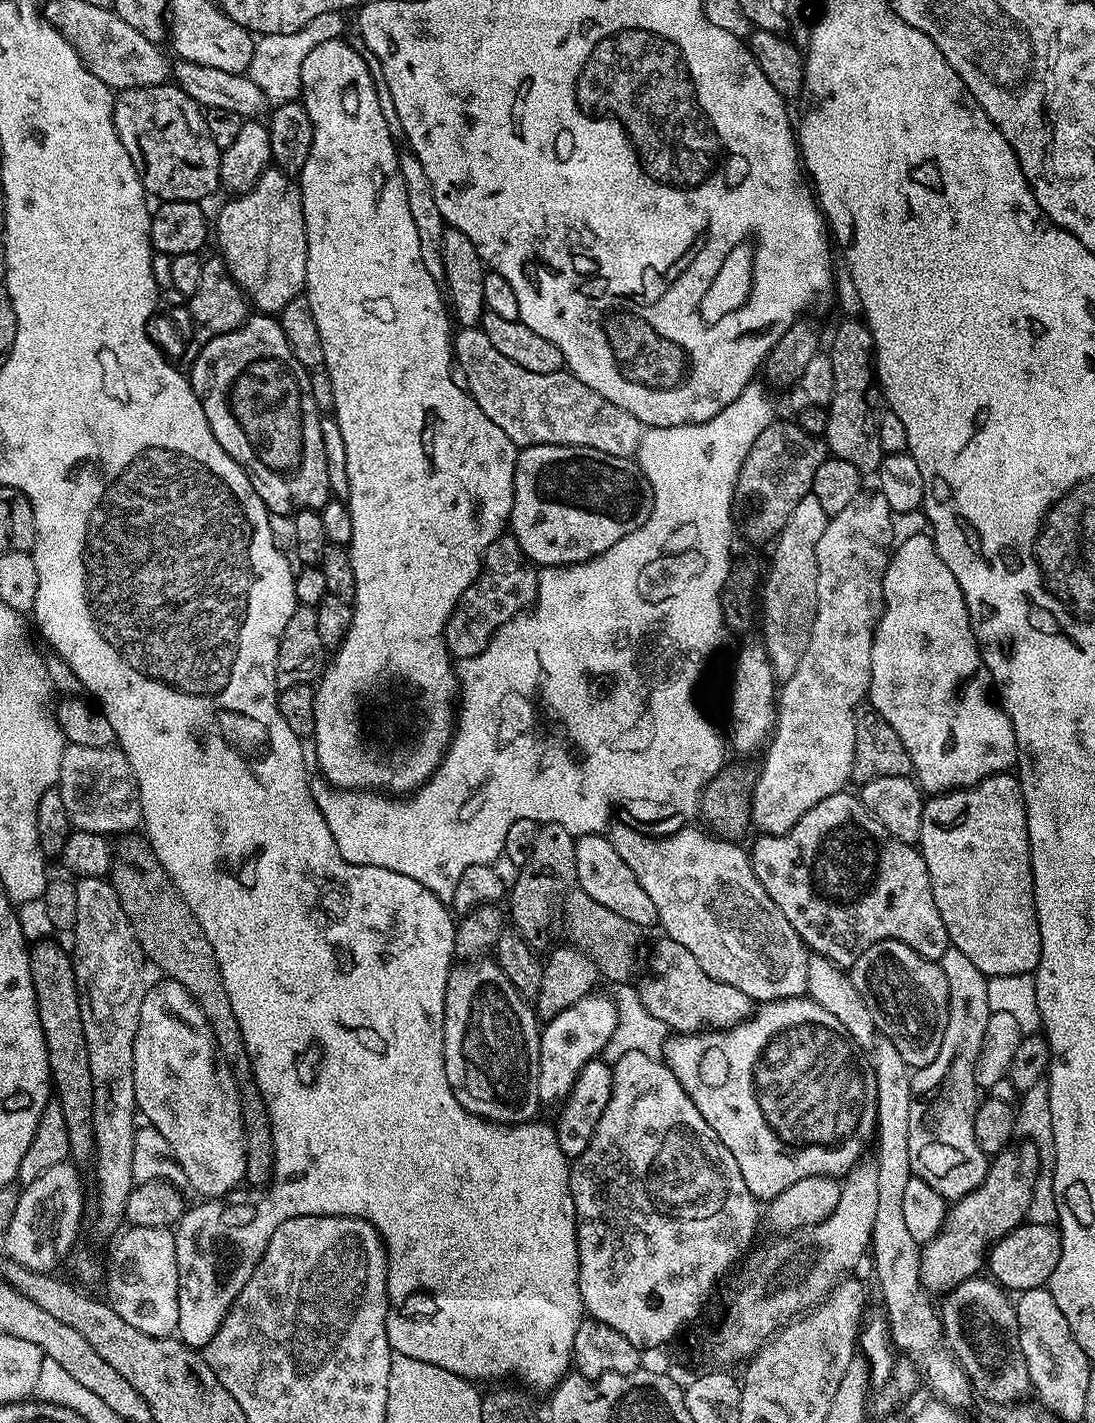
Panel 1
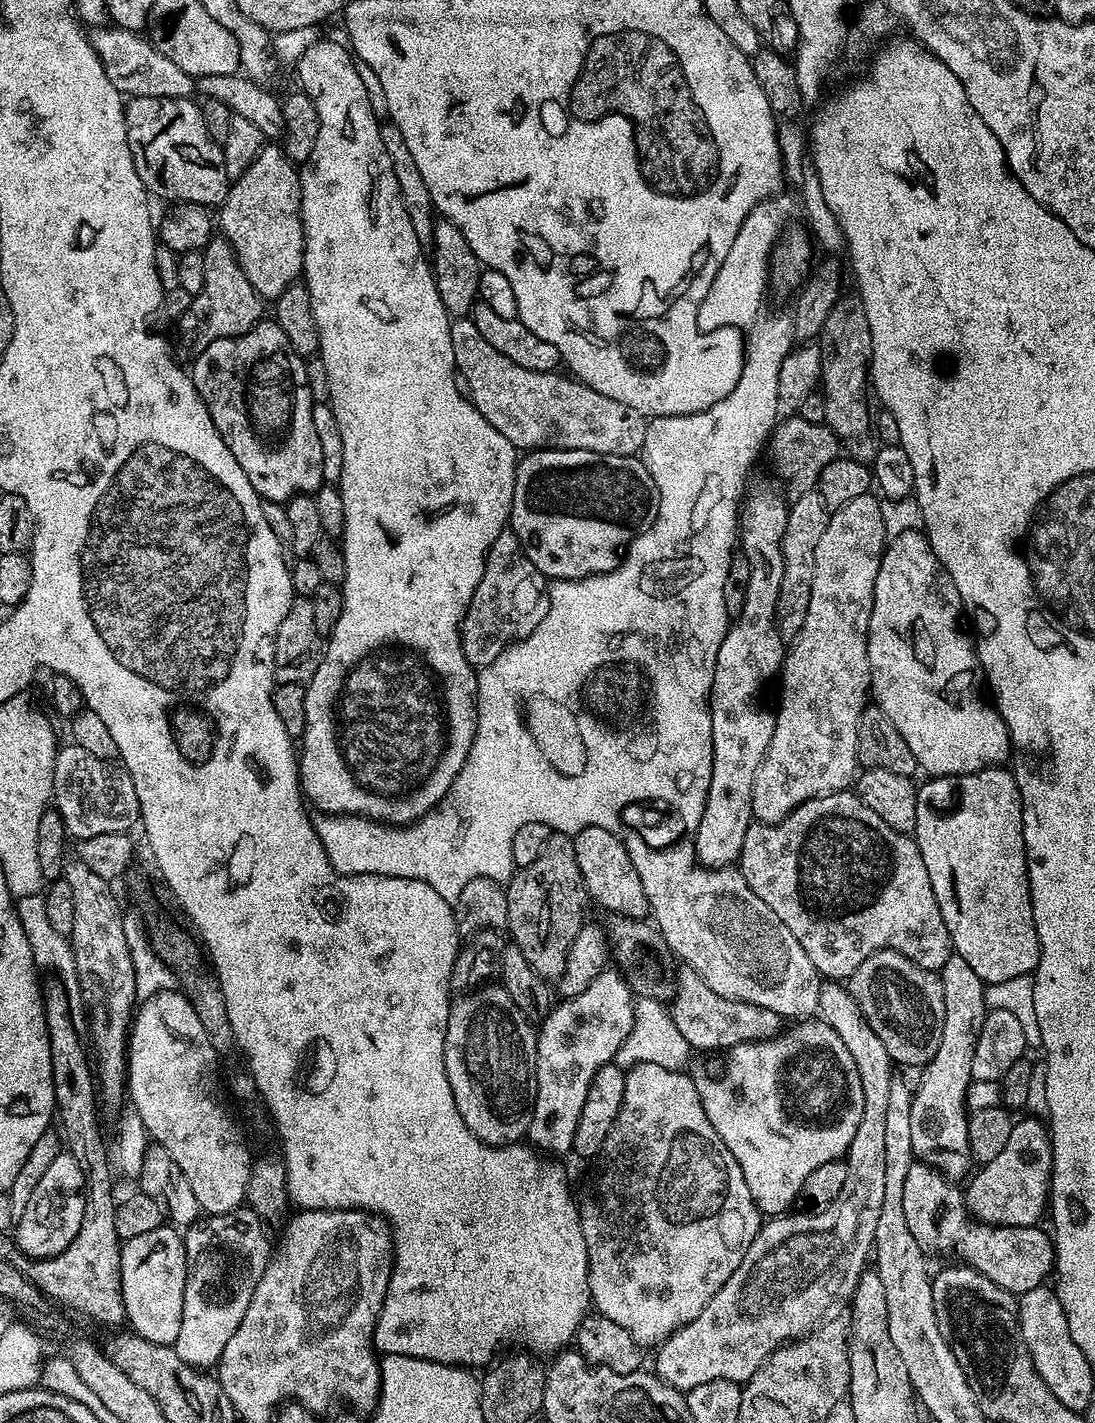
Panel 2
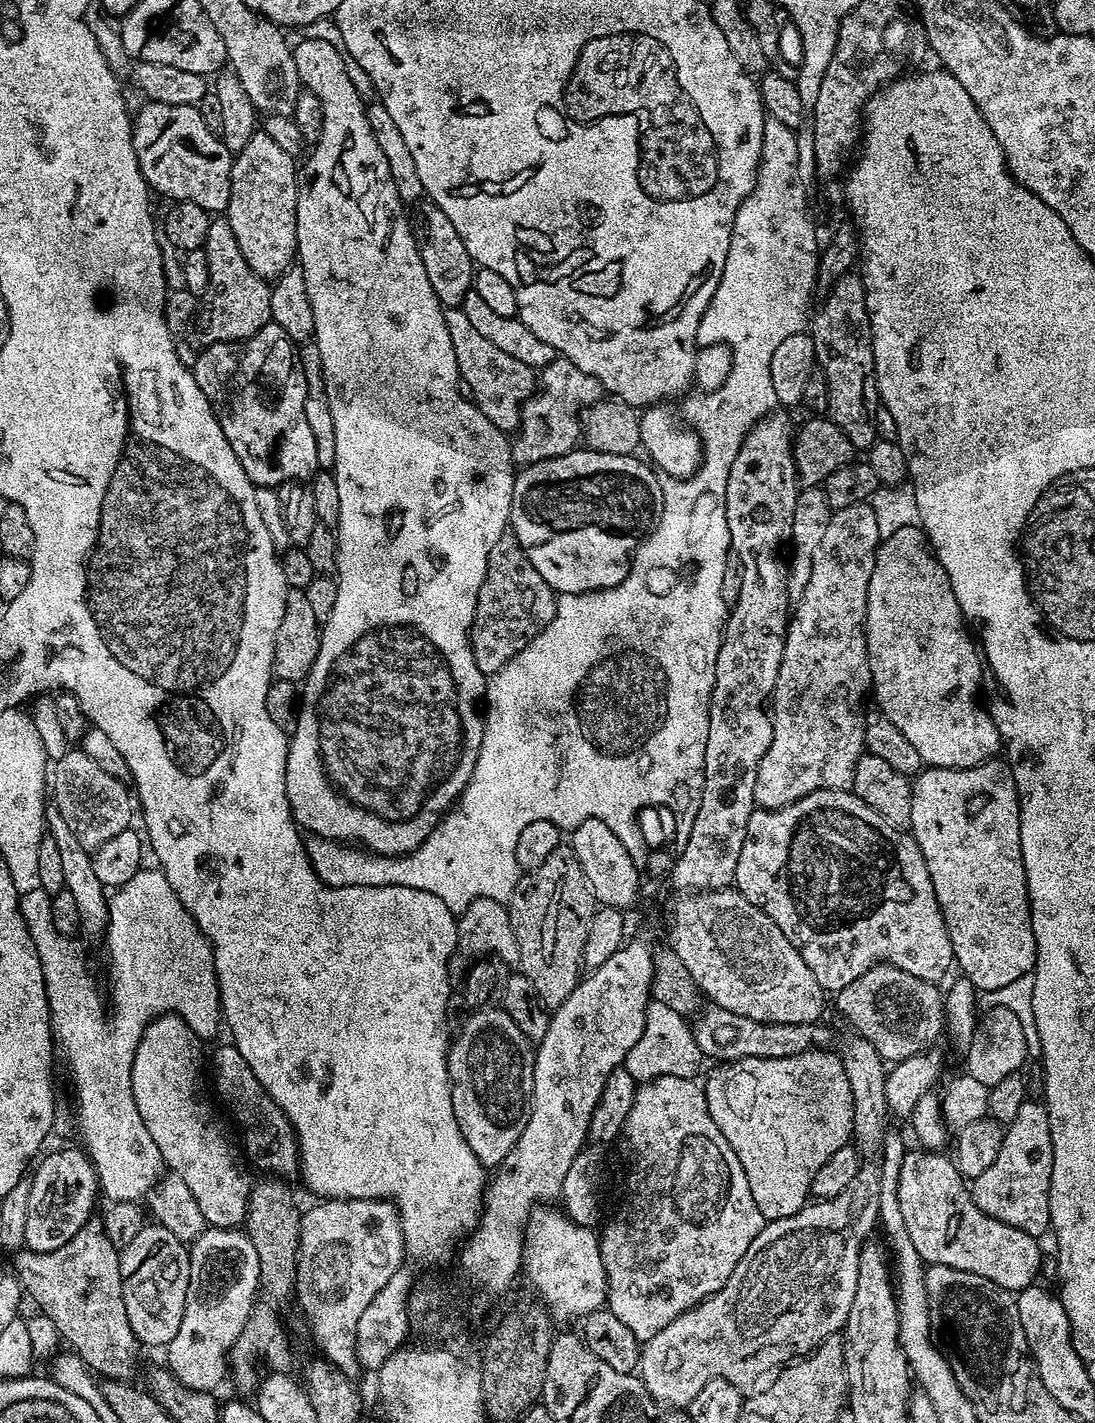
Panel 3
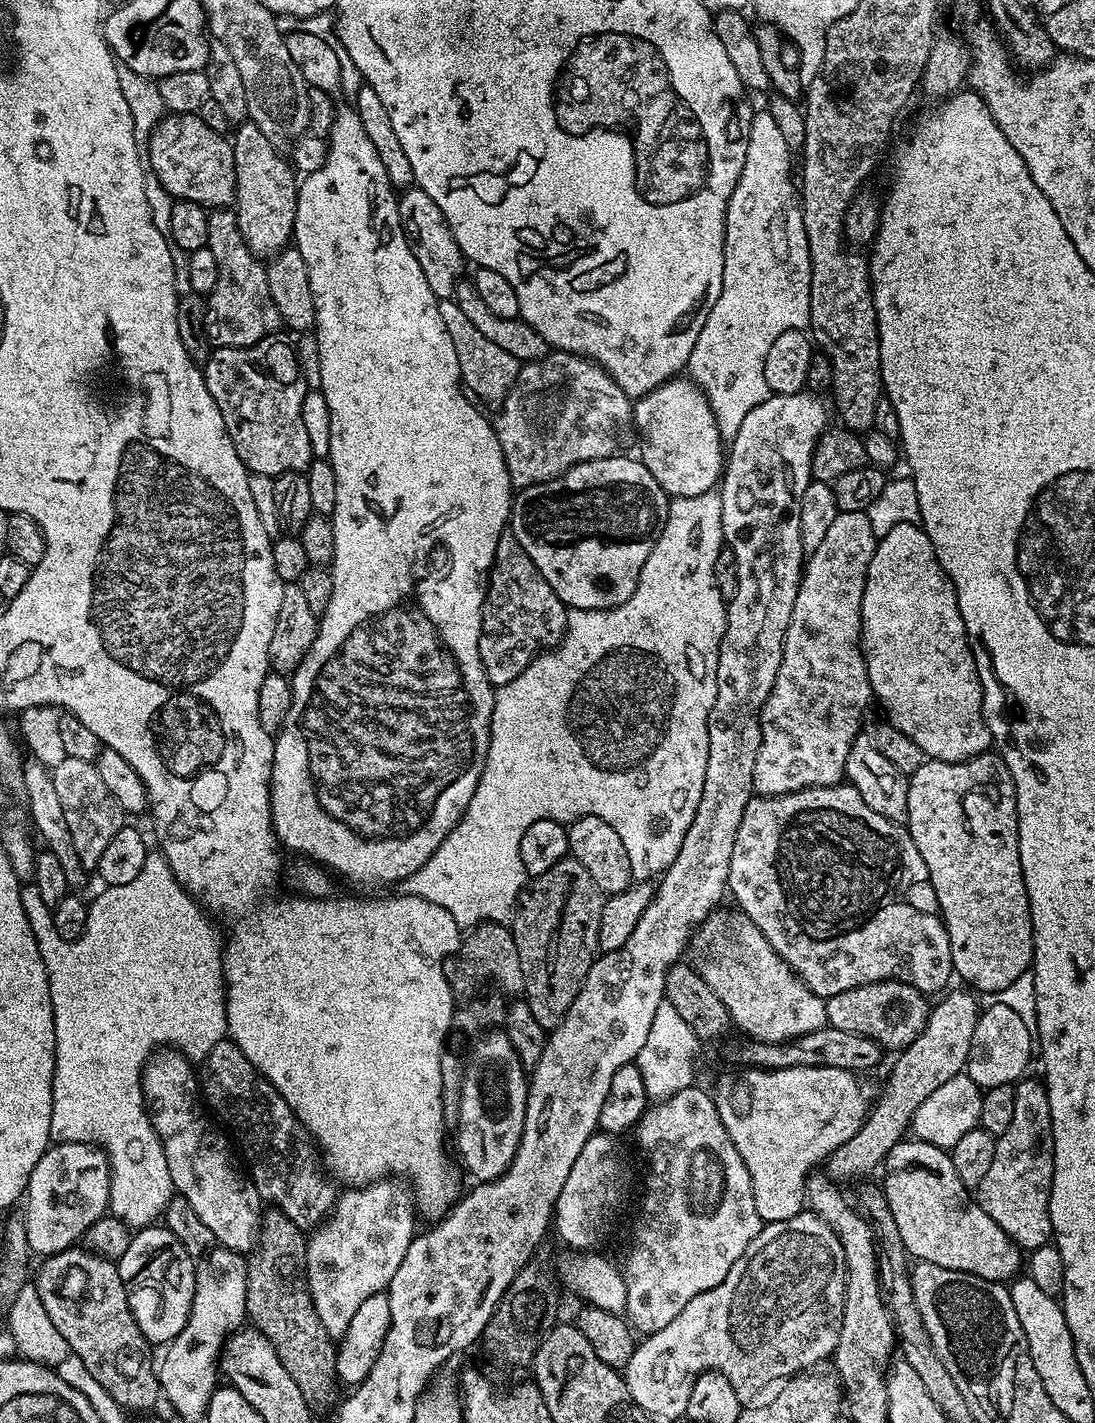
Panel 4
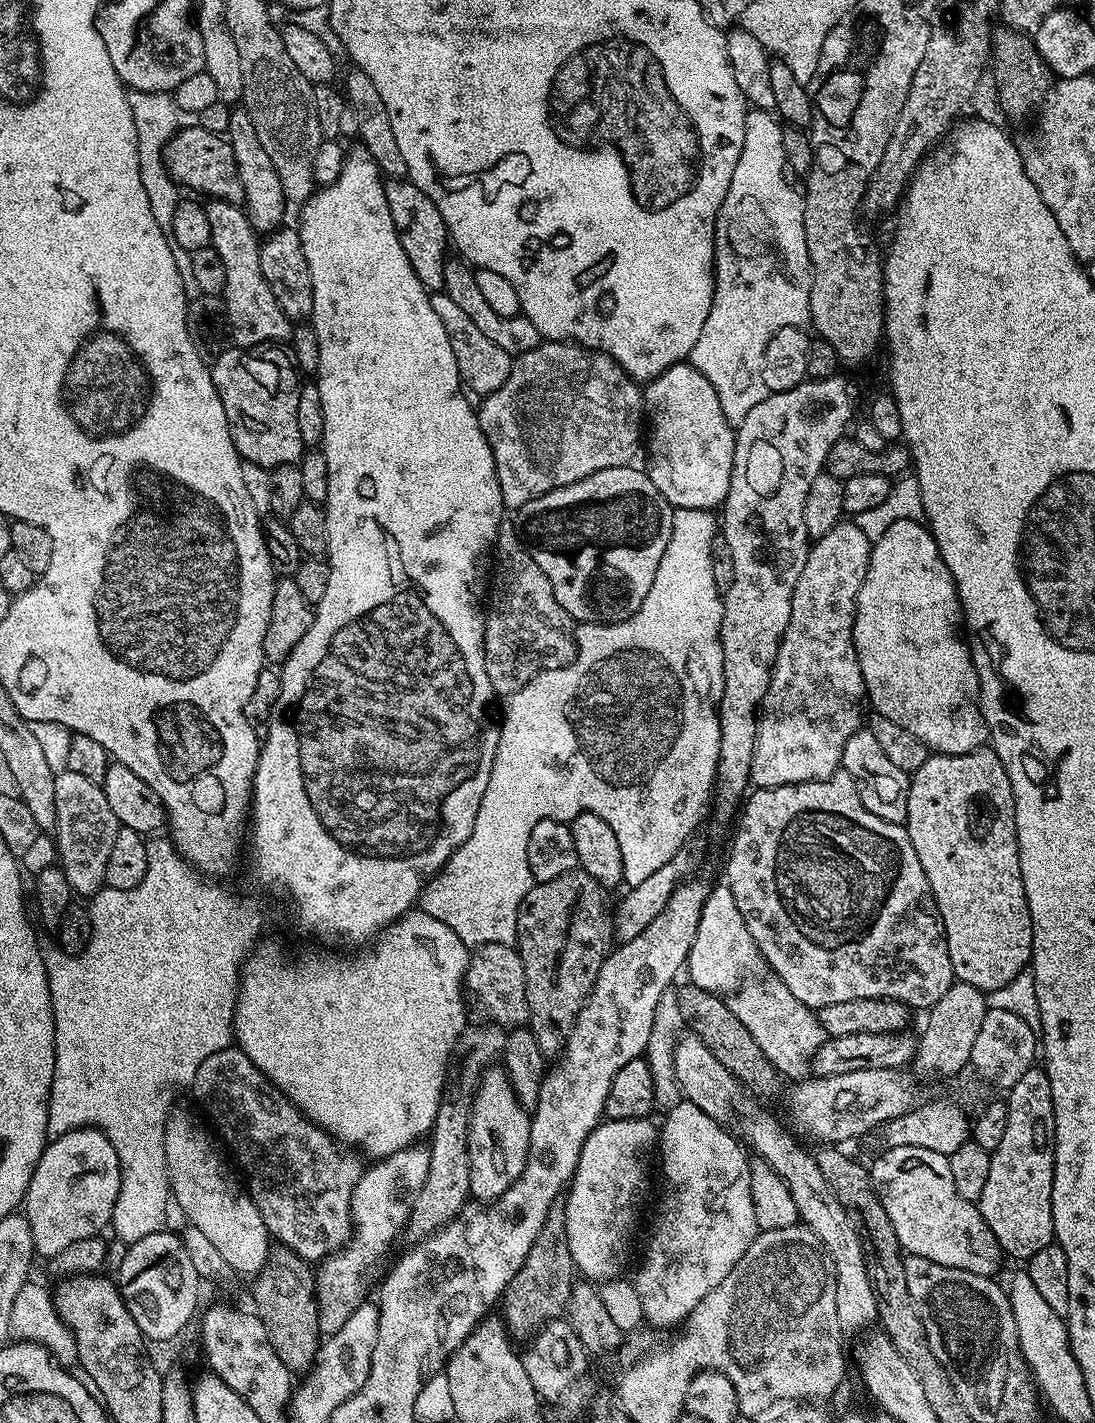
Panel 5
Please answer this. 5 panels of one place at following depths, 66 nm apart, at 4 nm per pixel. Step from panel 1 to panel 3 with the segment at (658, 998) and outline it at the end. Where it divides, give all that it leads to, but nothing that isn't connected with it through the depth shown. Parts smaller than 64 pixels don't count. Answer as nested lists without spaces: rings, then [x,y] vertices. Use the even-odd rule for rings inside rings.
[[[715,1006],[706,1008],[690,1024],[694,1038],[700,1047],[700,1055],[704,1058],[713,1056],[716,1060],[724,1060],[723,1062],[731,1062],[733,1060],[780,1060],[784,1056],[796,1056],[799,1052],[806,1052],[812,1049],[828,1050],[833,1047],[832,1032],[824,1025],[824,1022],[815,1024],[763,1024],[754,1018],[746,1018],[742,1014],[734,1014],[725,1008]]]

